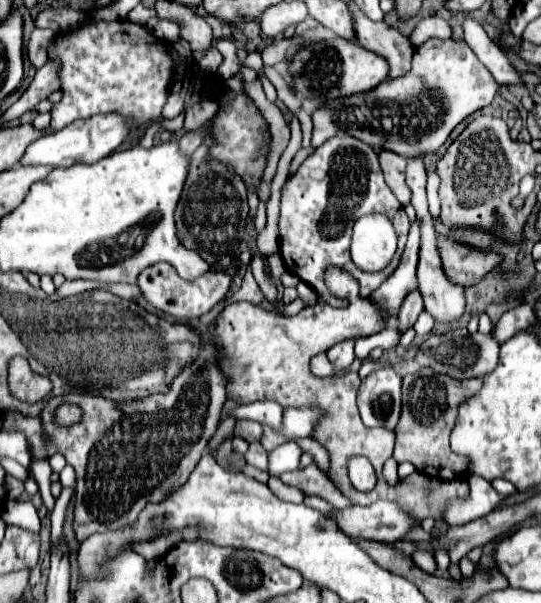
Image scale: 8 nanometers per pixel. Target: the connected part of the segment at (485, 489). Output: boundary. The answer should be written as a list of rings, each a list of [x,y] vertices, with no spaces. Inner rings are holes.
[[[470,477],[468,499],[454,499],[454,501],[446,503],[446,523],[448,525],[464,525],[472,519],[488,515],[502,501],[504,501],[504,497],[498,495],[486,479]]]

